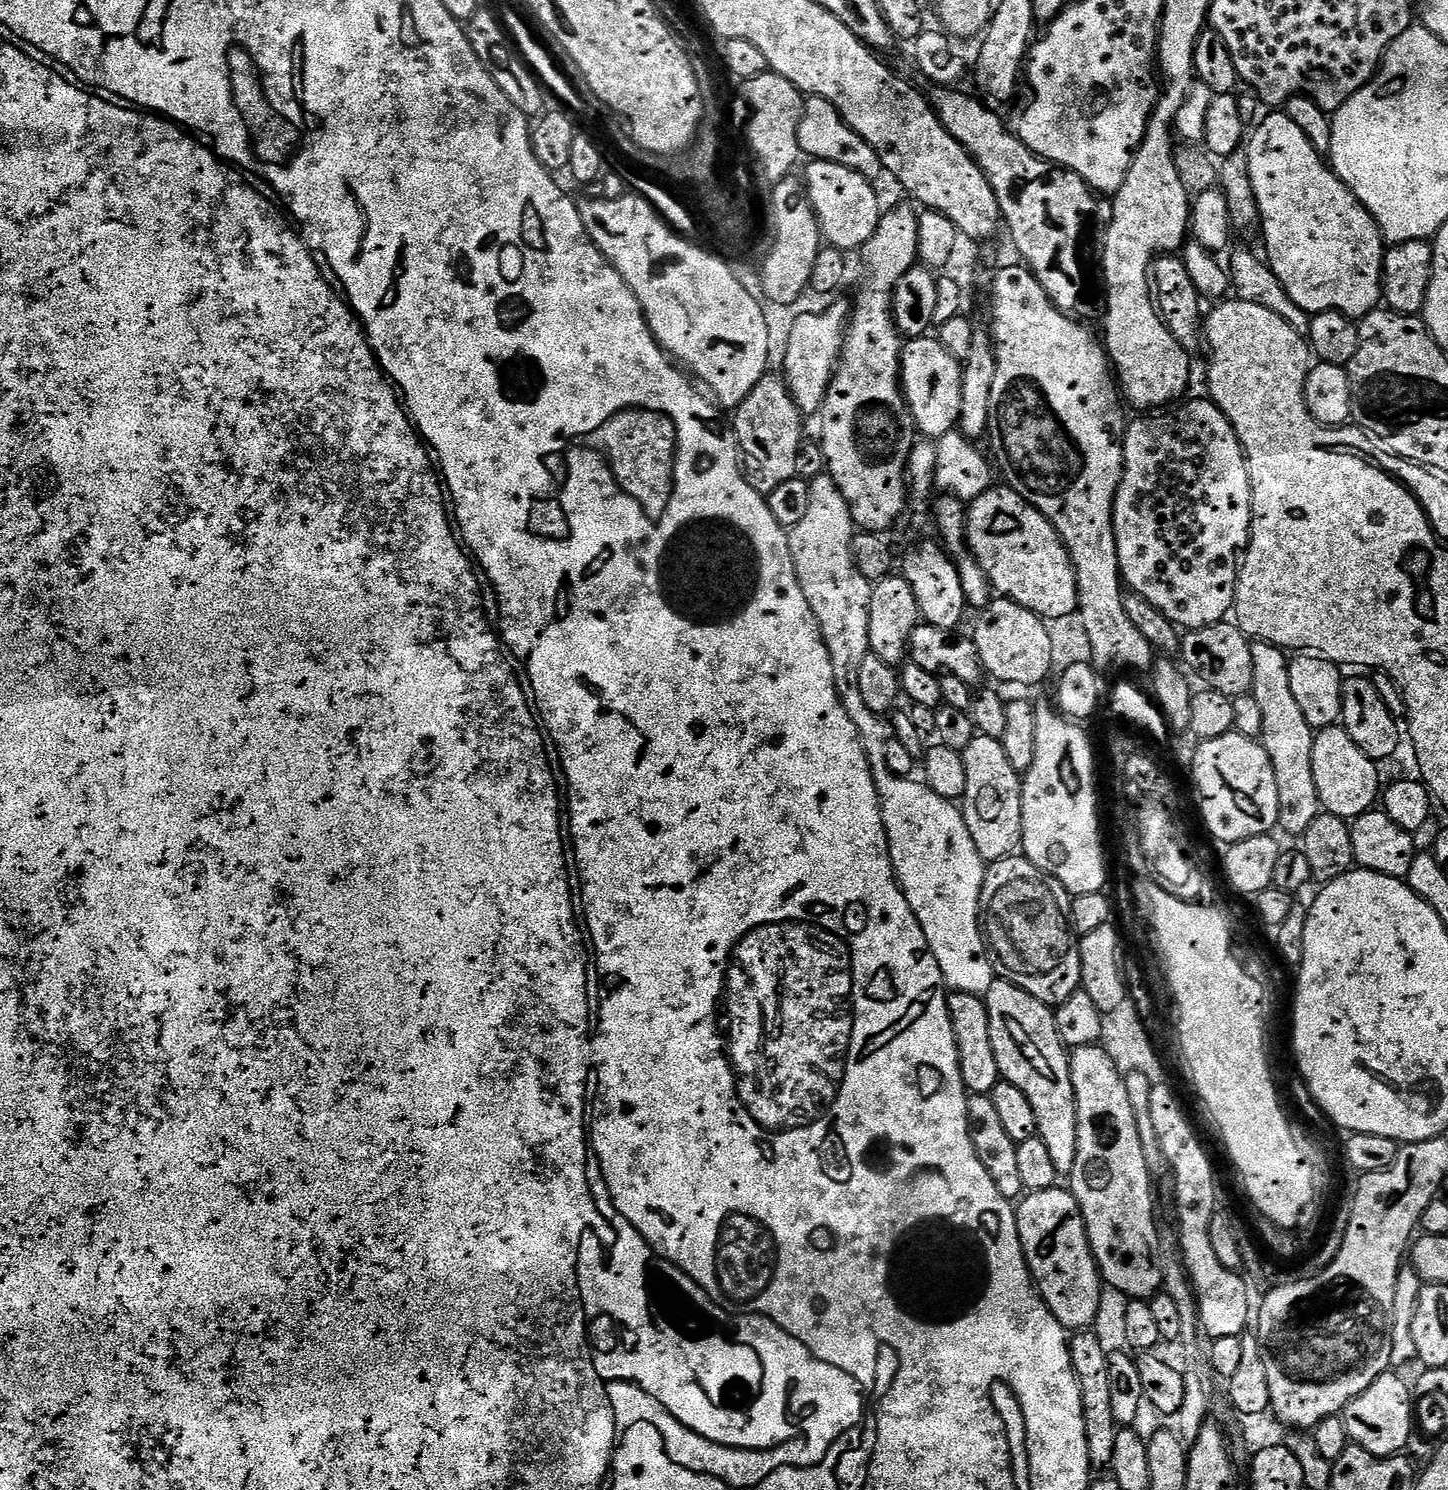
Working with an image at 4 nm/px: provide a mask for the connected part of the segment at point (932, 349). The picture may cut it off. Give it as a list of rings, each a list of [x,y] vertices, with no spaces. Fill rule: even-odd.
[[[925,334],[903,345],[900,354],[900,378],[904,398],[916,420],[916,427],[925,437],[939,438],[955,429],[962,410],[962,364],[941,346],[939,339]]]

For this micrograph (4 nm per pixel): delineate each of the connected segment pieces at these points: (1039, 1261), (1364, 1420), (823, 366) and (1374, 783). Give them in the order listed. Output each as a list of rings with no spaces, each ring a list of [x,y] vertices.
[[[1063,1186],[1029,1192],[1015,1210],[1018,1238],[1036,1291],[1064,1329],[1091,1329],[1100,1312],[1102,1277],[1074,1194]]]
[[[1389,1370],[1374,1378],[1374,1382],[1370,1382],[1370,1386],[1366,1386],[1366,1390],[1358,1394],[1358,1398],[1351,1400],[1342,1413],[1349,1441],[1362,1446],[1362,1450],[1370,1450],[1370,1454],[1375,1456],[1403,1453],[1414,1432],[1414,1392],[1409,1381],[1407,1384],[1395,1371]]]
[[[837,302],[825,310],[824,313],[802,314],[794,324],[794,330],[790,335],[790,346],[787,347],[786,360],[782,369],[783,379],[792,391],[792,397],[801,413],[819,413],[824,407],[824,399],[828,393],[828,387],[832,381],[832,375],[836,373],[836,365],[840,362],[840,354],[844,351],[844,341],[846,339],[846,329],[850,323],[850,311],[843,302]]]
[[[1343,726],[1322,728],[1315,733],[1312,741],[1312,765],[1314,786],[1318,790],[1321,809],[1346,821],[1353,821],[1377,803],[1382,792],[1377,761],[1370,759],[1358,746]]]

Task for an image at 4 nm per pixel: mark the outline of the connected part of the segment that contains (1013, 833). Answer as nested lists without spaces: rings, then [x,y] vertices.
[[[977,734],[963,752],[966,762],[966,790],[962,797],[962,811],[966,830],[978,846],[978,854],[985,860],[1001,860],[1013,855],[1021,847],[1022,834],[1022,776],[1010,766],[1006,750],[999,740]]]

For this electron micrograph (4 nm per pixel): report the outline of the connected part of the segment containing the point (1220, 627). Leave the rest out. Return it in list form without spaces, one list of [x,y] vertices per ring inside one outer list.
[[[1221,622],[1205,628],[1185,631],[1178,652],[1179,655],[1184,655],[1183,663],[1187,671],[1192,674],[1197,672],[1204,679],[1203,683],[1207,687],[1233,698],[1251,693],[1254,678],[1252,644],[1249,637],[1245,636],[1235,623]]]

